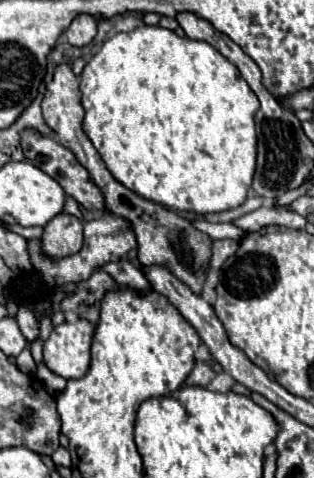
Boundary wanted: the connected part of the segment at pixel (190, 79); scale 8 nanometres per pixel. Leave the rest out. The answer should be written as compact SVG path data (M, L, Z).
M145 24L131 30L131 32L117 32L85 64L83 74L79 78L79 88L81 88L81 94L83 94L81 104L85 108L83 130L89 136L89 140L93 142L93 146L97 148L97 152L101 154L109 172L123 186L127 186L129 190L137 192L139 196L143 196L147 200L159 202L159 204L163 204L167 208L173 208L173 210L179 210L179 212L193 210L193 212L199 212L199 214L209 214L209 212L231 210L231 208L237 208L239 204L243 204L243 200L247 198L247 188L251 186L253 172L255 172L257 136L255 136L253 116L259 110L259 100L251 92L247 82L243 80L239 70L225 56L221 56L215 48L211 48L207 42L197 42L197 40L191 40L191 38L179 38L171 30L165 30L161 26L145 26Z

